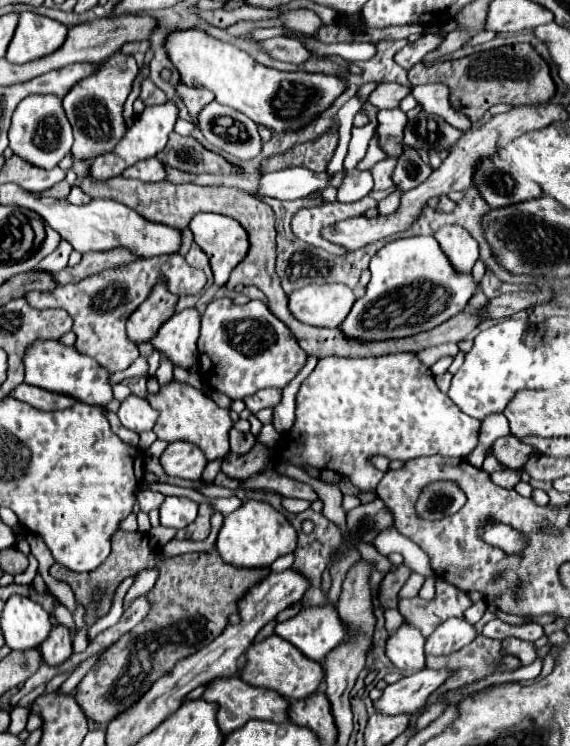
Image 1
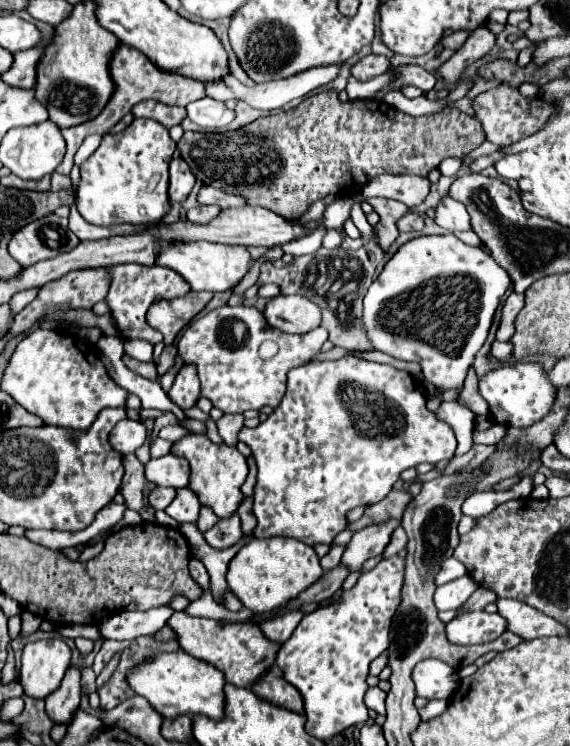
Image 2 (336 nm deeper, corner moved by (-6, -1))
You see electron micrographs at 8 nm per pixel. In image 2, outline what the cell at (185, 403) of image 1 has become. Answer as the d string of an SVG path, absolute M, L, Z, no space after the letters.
M191 434L191 436L185 436L183 440L175 442L171 452L175 456L187 458L187 462L191 466L189 488L199 496L199 502L203 506L209 506L217 514L217 518L229 518L237 512L239 504L243 502L241 486L249 474L249 468L247 468L245 456L235 446L227 446L227 444L217 446L203 434Z

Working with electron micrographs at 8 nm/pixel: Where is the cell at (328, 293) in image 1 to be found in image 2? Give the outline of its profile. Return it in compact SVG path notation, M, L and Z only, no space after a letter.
M277 296L271 298L263 310L271 328L285 334L305 334L321 324L319 306L305 296Z

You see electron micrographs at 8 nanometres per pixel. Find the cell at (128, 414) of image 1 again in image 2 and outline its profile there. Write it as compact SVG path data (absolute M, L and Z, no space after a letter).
M121 420L109 434L109 444L119 454L133 454L147 438L145 426L135 420Z

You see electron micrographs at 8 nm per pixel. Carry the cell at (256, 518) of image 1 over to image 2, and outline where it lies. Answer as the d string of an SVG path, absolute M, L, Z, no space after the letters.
M251 538L231 560L227 584L245 608L255 614L263 614L285 608L293 598L297 598L303 590L315 584L321 576L323 568L319 564L319 558L313 548L307 548L307 544L299 544L299 540L291 538Z

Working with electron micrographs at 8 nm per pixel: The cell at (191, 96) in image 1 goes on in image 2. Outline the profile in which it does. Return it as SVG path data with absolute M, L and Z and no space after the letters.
M119 44L113 50L113 54L109 58L109 72L111 72L111 78L115 82L115 92L111 94L107 106L103 108L103 112L95 120L89 120L87 124L79 124L79 126L71 126L71 128L61 130L61 134L63 134L65 142L67 142L67 154L65 154L63 162L55 168L55 172L69 174L71 168L73 168L73 156L79 150L79 146L83 144L83 140L89 134L105 136L125 114L131 112L131 108L137 102L153 98L153 100L159 100L159 102L169 104L169 106L187 106L189 102L195 102L195 100L205 96L205 88L203 88L203 84L199 80L181 76L177 72L165 72L165 70L157 68L151 60L147 60L147 56L143 56L139 50L135 50L131 46L125 46L125 44Z

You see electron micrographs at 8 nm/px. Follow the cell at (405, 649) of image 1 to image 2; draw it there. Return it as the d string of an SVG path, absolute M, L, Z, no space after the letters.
M435 658L423 660L415 666L413 682L417 696L427 700L447 700L455 694L455 688L459 688L457 670Z

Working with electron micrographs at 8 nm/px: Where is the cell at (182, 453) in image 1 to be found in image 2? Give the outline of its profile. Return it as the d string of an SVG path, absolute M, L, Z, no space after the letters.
M167 454L163 458L151 458L145 464L145 478L157 486L185 488L189 480L189 464L183 458Z

